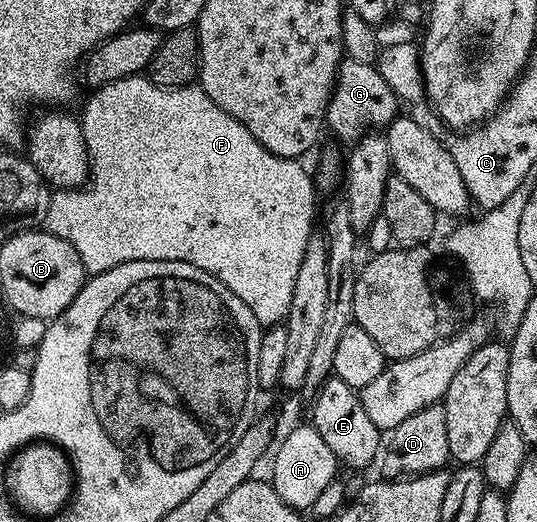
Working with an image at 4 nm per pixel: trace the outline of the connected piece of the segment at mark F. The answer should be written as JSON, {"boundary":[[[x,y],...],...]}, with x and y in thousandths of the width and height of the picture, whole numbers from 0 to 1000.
{"boundary":[[[253,142],[203,157],[190,169],[175,170],[168,182],[162,201],[155,207],[155,222],[151,220],[169,320],[168,339],[151,360],[97,366],[91,402],[84,410],[78,435],[106,456],[128,464],[128,471],[143,479],[155,504],[156,523],[175,525],[210,517],[220,506],[257,498],[352,502],[367,510],[367,517],[382,517],[382,525],[426,548],[426,556],[434,556],[434,563],[441,563],[441,571],[449,571],[449,579],[456,579],[456,586],[471,594],[484,623],[525,623],[534,609],[538,579],[546,579],[546,540],[553,540],[553,515],[561,510],[561,494],[568,494],[572,467],[583,450],[579,435],[587,429],[590,352],[581,331],[577,337],[557,316],[562,312],[555,305],[518,299],[493,287],[493,280],[486,280],[486,272],[479,272],[479,264],[471,264],[471,257],[464,257],[464,249],[456,249],[456,241],[449,241],[441,226],[419,218],[419,211],[412,211],[412,203],[404,203],[404,195],[397,195],[397,188],[389,188],[389,180],[382,180],[369,165],[302,169],[274,151],[272,144]]]}

